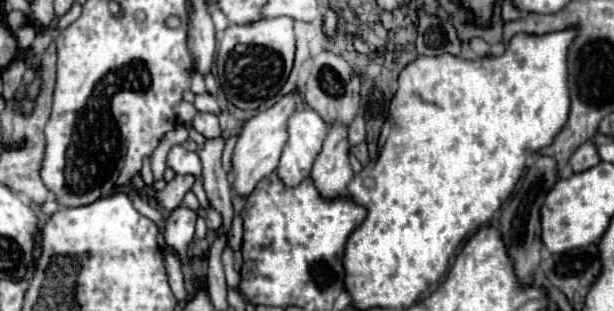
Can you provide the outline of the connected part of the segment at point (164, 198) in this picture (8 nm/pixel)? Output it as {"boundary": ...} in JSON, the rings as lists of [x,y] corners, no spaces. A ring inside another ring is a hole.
{"boundary":[[[175,175],[175,179],[169,181],[165,189],[155,191],[155,193],[153,193],[153,199],[155,199],[155,203],[159,205],[159,209],[169,211],[169,213],[175,211],[175,209],[181,205],[185,193],[191,189],[193,181],[195,181],[193,175]]]}

